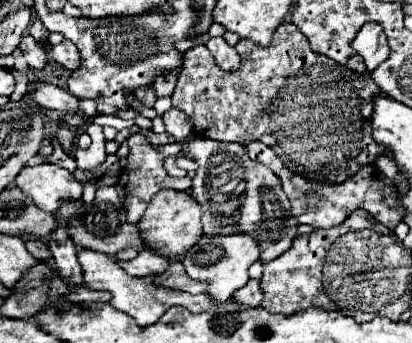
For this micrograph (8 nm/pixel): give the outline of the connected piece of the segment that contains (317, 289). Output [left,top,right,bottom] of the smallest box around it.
[261,209,379,315]

